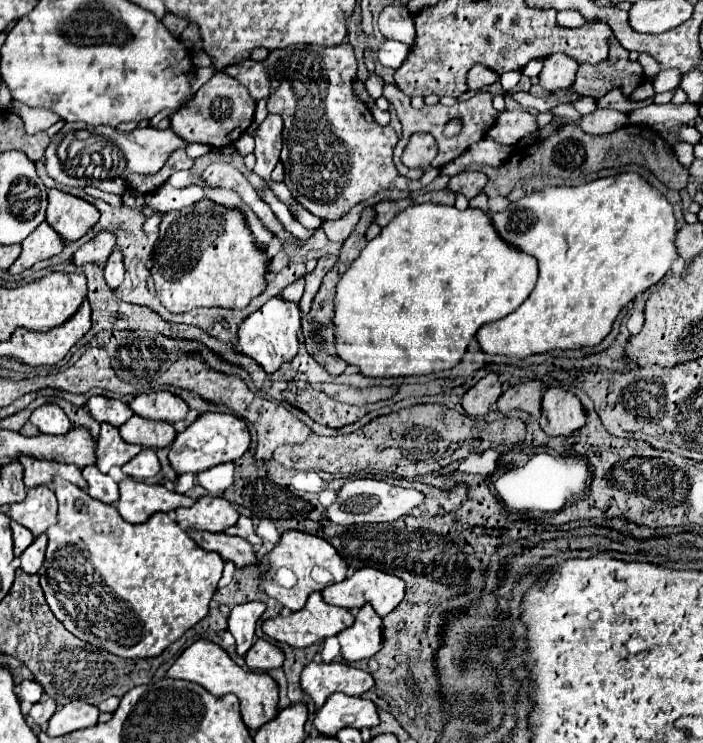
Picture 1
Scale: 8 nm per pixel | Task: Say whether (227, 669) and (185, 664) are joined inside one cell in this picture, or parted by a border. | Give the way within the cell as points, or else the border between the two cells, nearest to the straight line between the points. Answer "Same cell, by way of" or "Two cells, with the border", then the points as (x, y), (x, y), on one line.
Same cell, by way of (210, 673)

